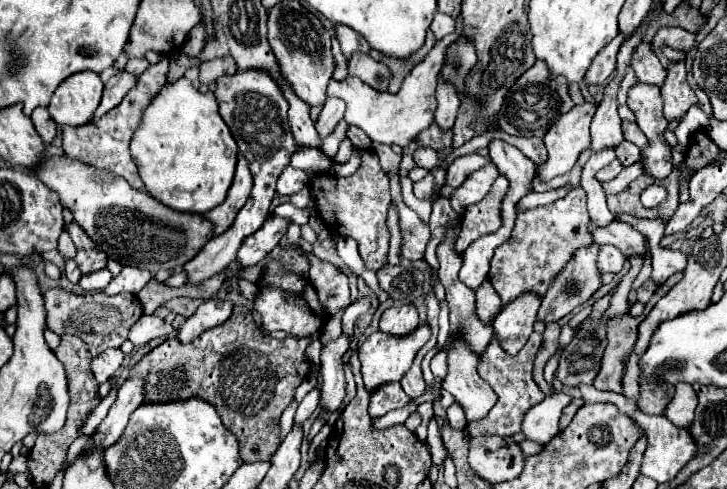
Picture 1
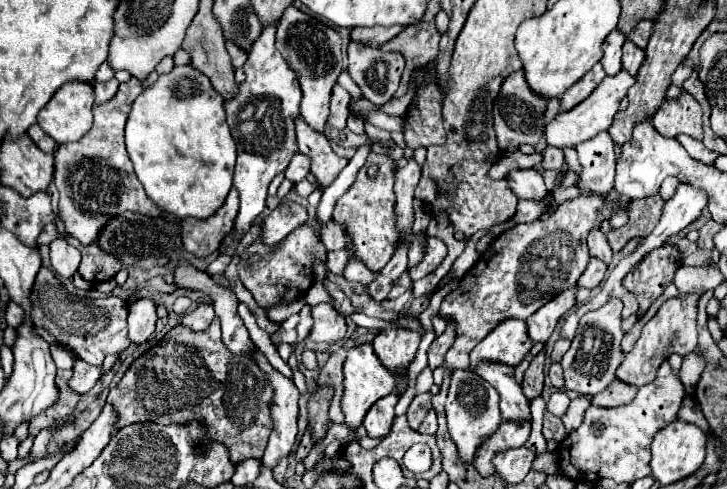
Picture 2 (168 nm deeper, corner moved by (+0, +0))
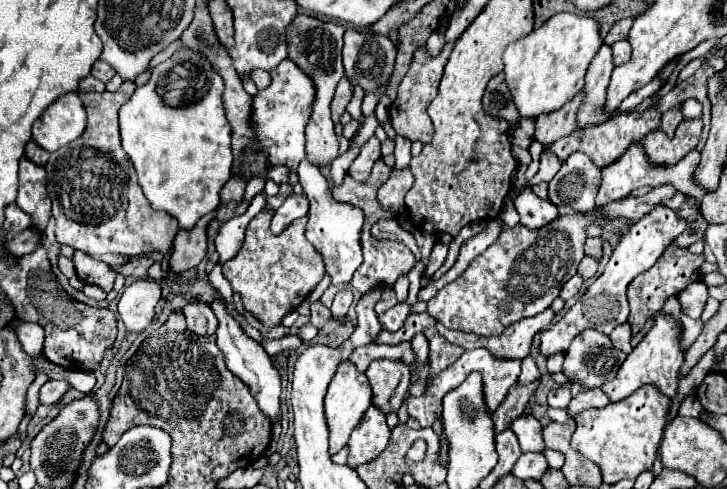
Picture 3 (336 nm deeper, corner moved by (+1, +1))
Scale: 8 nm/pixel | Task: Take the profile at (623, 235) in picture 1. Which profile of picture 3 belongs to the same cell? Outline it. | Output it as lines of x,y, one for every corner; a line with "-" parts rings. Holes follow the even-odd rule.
668,245
666,251
662,253
662,257
656,261
654,267
650,267
648,271
640,273
630,285
628,285
628,301
630,301
630,317
628,323
632,325
632,331
638,333
644,323
648,321
648,317
652,317
654,313
658,313
664,305
664,301
670,295
680,293
682,289
686,289
690,283
694,283
698,279
698,269
704,263
704,255
694,255
688,249
682,249
678,245

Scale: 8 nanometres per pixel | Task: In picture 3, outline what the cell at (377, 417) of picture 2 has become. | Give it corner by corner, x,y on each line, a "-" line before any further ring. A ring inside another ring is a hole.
372,405
362,421
356,425
352,431
352,437
348,441
350,455
348,455
348,465
358,467
376,455
380,455
390,439
390,427
386,425
386,413

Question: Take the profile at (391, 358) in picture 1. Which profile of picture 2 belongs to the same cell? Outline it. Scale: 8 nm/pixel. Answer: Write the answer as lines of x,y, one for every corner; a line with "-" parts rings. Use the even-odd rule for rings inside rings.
361,344
361,346
355,346
353,350
347,352
347,358
345,358
345,364
343,364
343,398
341,398
341,408
343,408
343,414
345,414
345,426
351,430
351,434
345,440
341,440
341,442
331,442
325,448
325,456
327,458
333,458
343,448
343,444
349,444
349,442
355,440
353,432
361,426
363,416
367,414
371,404
375,404
379,398
391,394
395,384
397,384
395,374
389,372
387,368
383,368
383,364
377,360
371,344

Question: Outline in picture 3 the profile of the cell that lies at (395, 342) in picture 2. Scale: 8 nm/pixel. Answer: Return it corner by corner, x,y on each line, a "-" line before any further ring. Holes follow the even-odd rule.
374,359
366,371
366,377
372,383
372,403
386,413
398,411
408,393
410,367
400,359

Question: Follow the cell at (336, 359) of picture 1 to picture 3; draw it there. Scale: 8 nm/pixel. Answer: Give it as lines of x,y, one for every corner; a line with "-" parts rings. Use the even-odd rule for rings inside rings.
350,289
338,291
336,297
334,297
334,303
332,303
332,317
334,319
344,319
350,305
352,305
352,291

